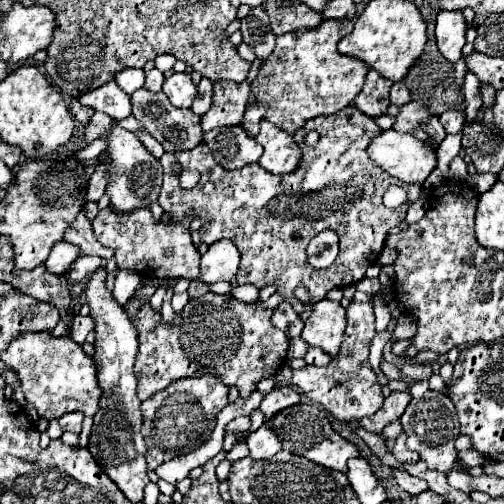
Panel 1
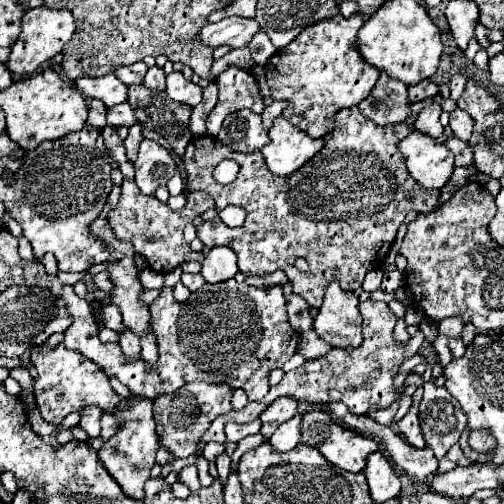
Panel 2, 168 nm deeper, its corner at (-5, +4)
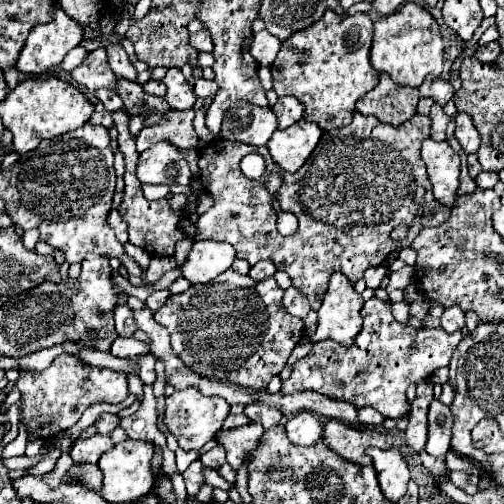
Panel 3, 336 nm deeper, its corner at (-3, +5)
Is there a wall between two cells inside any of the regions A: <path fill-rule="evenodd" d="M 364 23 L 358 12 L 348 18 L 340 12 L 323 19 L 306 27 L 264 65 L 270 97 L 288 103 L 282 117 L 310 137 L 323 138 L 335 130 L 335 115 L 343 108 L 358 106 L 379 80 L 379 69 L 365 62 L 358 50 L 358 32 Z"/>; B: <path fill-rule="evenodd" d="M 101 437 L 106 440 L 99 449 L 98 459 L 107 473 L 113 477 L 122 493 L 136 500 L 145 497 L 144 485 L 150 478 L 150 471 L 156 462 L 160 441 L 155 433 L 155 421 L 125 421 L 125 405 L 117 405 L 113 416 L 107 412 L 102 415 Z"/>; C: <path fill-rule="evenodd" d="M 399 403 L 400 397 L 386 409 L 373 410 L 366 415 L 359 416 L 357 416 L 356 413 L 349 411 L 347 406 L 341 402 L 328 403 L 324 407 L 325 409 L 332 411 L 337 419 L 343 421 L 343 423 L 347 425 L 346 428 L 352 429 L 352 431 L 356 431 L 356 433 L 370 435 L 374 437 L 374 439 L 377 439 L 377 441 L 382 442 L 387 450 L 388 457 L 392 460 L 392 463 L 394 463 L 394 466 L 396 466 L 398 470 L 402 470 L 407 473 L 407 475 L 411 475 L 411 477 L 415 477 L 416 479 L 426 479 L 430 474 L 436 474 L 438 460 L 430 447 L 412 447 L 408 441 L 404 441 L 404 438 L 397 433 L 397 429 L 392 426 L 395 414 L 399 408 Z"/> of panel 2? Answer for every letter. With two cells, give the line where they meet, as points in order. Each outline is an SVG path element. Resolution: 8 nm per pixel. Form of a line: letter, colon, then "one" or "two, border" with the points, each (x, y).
A: one
B: two, border (112, 416), (119, 419), (121, 425), (119, 430), (106, 440)
C: two, border (368, 413), (378, 422), (391, 426)

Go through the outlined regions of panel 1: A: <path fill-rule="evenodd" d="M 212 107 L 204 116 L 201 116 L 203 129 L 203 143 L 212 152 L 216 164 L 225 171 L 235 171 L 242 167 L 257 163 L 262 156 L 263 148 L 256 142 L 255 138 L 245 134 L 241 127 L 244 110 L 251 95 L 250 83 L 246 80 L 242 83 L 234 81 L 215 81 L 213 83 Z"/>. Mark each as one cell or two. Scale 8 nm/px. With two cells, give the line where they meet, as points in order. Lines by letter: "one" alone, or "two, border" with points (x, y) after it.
A: two, border (240, 125), (218, 126), (203, 132)

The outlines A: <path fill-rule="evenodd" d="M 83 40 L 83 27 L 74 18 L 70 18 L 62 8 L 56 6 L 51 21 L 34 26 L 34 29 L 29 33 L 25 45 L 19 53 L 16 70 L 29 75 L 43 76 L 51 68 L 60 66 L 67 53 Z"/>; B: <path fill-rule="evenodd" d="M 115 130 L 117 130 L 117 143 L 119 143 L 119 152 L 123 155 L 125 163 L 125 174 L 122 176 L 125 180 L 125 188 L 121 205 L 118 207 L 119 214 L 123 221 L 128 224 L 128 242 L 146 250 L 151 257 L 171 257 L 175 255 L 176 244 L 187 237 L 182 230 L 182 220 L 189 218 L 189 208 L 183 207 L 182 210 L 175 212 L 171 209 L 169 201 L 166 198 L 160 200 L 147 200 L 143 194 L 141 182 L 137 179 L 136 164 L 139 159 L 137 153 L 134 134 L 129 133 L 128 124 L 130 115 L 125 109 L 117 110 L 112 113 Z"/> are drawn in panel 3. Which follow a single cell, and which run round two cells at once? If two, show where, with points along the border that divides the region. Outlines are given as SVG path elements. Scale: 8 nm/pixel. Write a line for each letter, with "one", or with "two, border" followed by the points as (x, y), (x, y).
A: one
B: one

